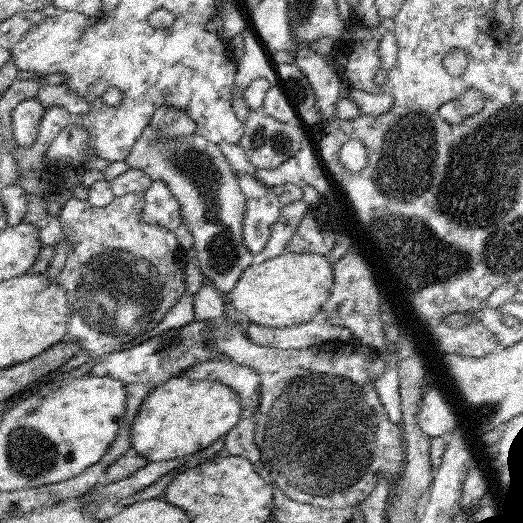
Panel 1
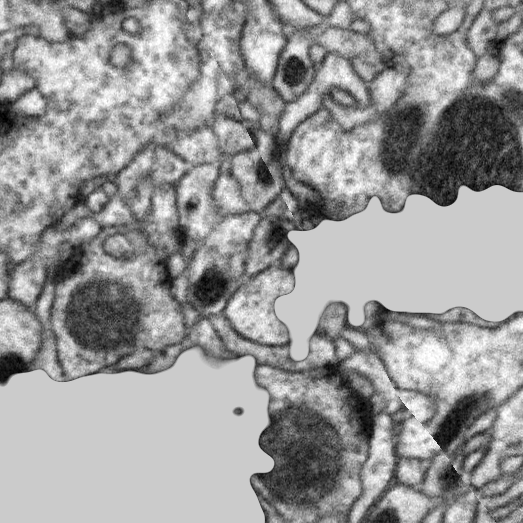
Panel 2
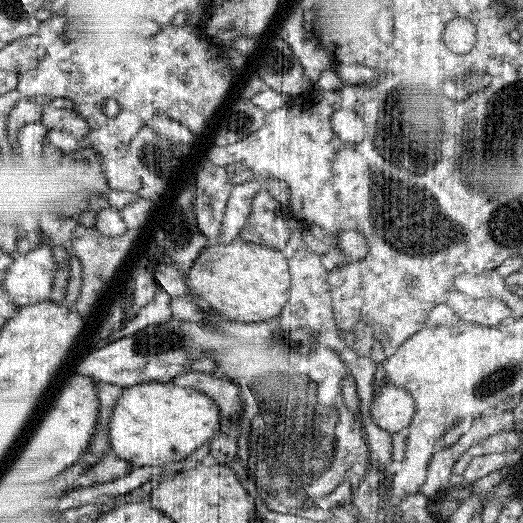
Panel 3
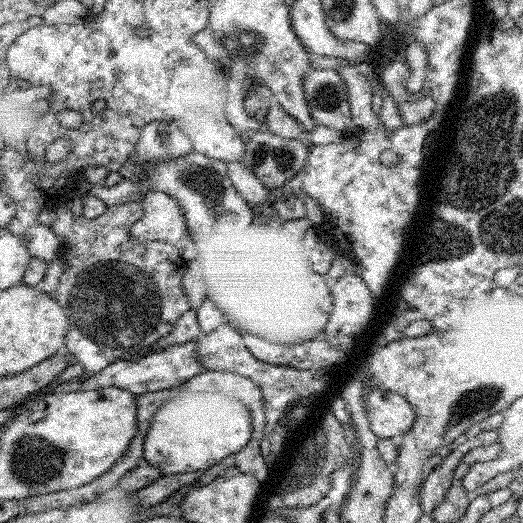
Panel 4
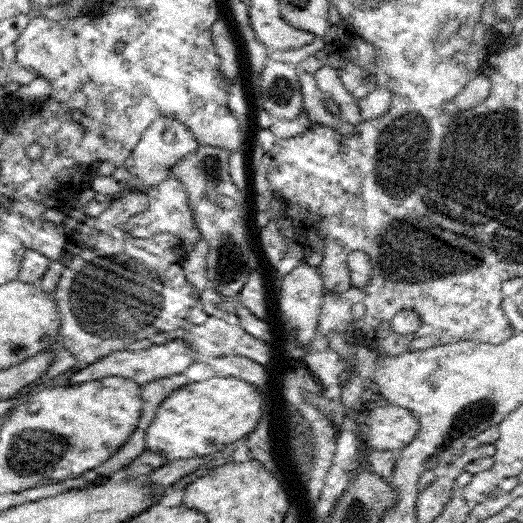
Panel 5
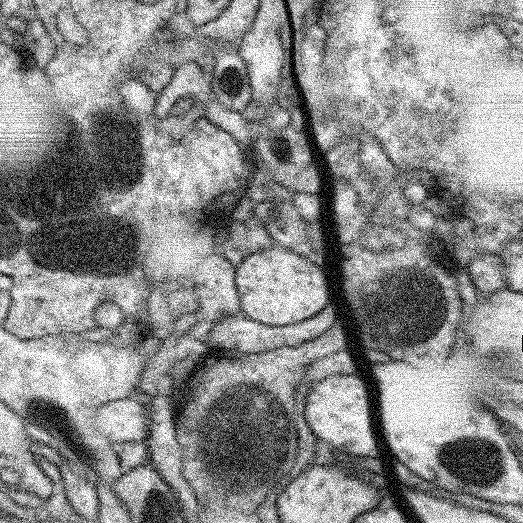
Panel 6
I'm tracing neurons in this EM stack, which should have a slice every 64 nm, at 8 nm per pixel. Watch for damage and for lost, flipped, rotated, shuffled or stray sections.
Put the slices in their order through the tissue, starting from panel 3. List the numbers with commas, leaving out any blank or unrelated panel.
3, 1, 4, 5, 6, 2

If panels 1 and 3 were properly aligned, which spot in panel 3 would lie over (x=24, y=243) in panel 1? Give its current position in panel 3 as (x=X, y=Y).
(x=34, y=272)

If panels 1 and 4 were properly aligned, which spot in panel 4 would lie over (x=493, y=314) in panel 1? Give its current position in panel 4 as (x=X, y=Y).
(x=500, y=294)

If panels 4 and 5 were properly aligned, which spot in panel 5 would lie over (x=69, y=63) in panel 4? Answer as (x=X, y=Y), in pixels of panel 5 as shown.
(x=77, y=57)

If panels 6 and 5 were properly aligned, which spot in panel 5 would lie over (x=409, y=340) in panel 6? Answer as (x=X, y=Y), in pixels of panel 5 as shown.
(x=105, y=330)

